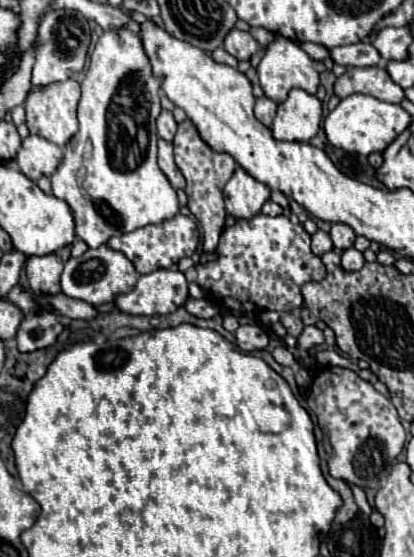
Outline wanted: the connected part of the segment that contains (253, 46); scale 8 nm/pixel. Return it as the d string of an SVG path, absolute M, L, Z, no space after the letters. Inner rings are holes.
M233 29L227 37L225 37L225 49L237 57L239 61L249 61L255 51L259 49L259 43L251 37L251 33L245 33L245 31L239 31L239 29Z

